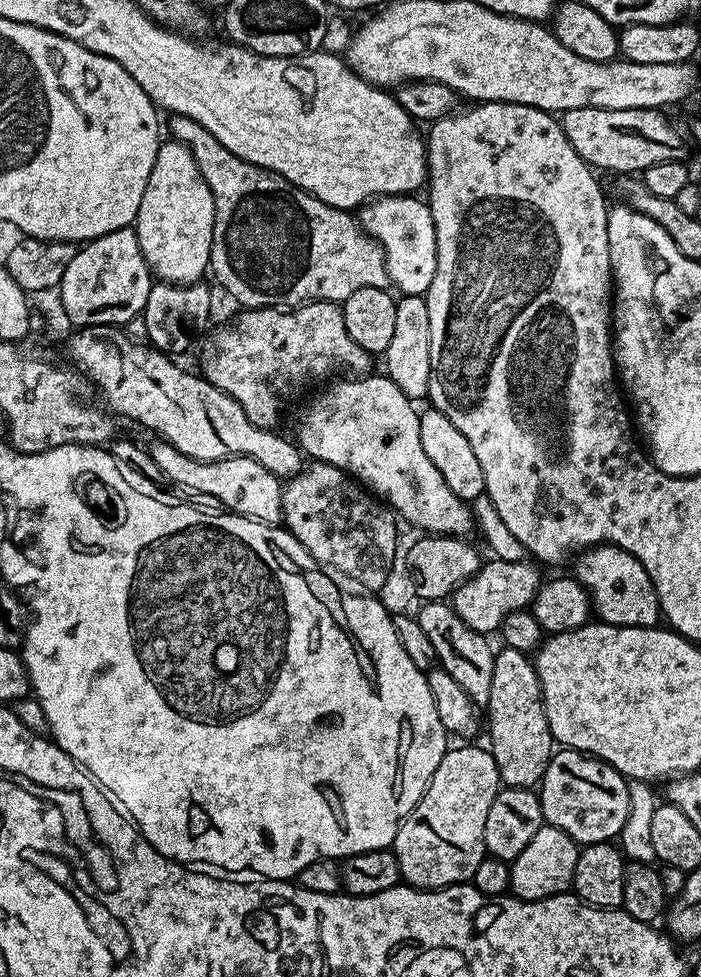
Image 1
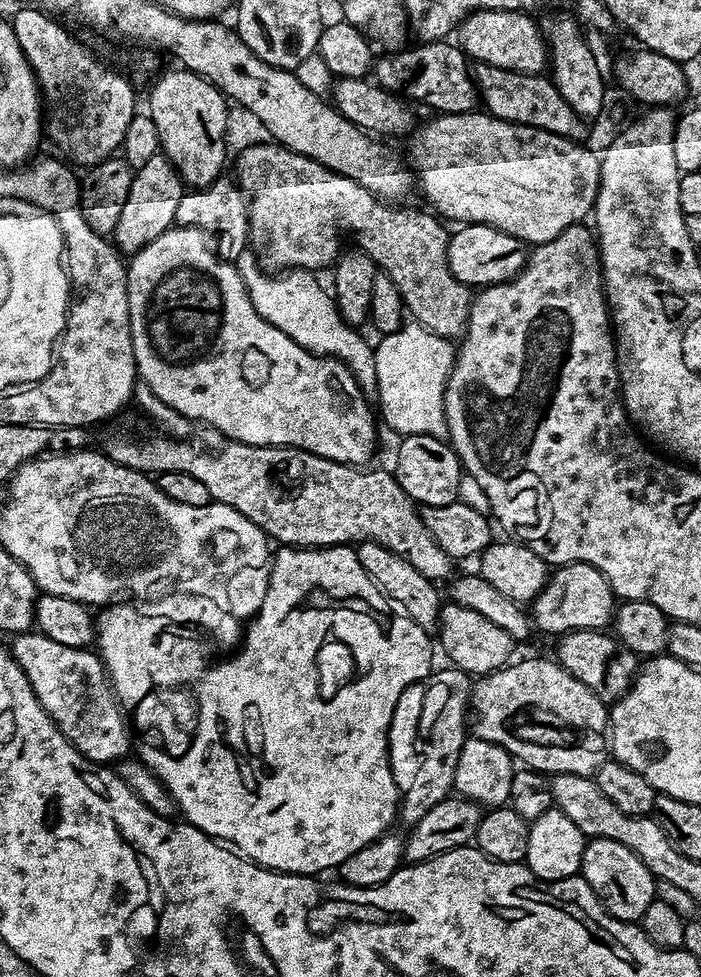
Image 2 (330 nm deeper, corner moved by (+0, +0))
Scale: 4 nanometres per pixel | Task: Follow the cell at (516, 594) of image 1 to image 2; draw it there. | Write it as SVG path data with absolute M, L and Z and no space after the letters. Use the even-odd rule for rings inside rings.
M561 564L549 575L542 591L531 600L530 620L539 631L541 628L555 634L591 628L604 630L613 623L617 607L618 597L598 569L589 564Z

